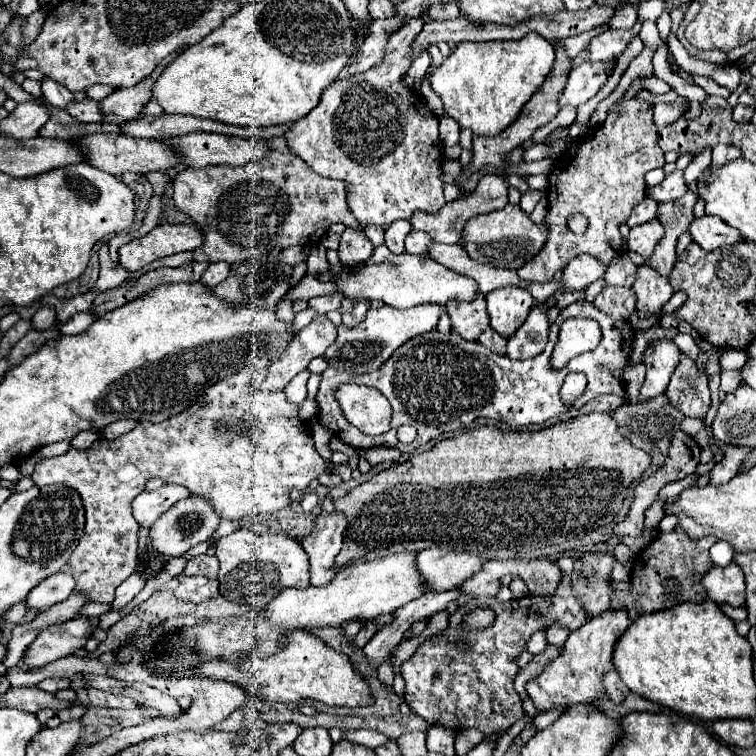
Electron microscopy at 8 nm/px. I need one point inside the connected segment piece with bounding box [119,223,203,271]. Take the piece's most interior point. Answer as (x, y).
(164, 240)

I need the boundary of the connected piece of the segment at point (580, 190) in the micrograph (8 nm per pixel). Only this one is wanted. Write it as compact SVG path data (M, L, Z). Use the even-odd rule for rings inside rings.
M633 97L625 103L615 103L609 107L607 119L601 127L597 127L591 135L573 141L571 147L567 147L563 155L555 159L547 193L547 241L541 253L537 253L517 271L519 277L531 283L547 283L557 271L565 269L565 265L581 253L589 253L603 263L611 263L615 255L623 253L619 225L627 221L631 209L647 197L643 175L649 169L663 165L665 159L657 145L653 105ZM573 213L583 213L589 219L589 227L583 235L573 235L567 229L567 217Z

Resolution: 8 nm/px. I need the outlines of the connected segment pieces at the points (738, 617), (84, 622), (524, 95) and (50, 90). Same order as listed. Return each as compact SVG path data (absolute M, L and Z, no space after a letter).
M723 605L723 607L721 607L721 611L723 611L731 621L735 621L735 623L739 623L739 621L743 621L743 619L747 617L747 609L745 609L745 607L731 607L731 605Z
M75 617L61 625L51 625L41 631L37 639L27 647L21 659L29 669L45 667L51 661L73 655L73 651L85 647L91 637L91 623L87 617Z
M535 33L519 41L459 43L451 57L433 71L431 87L441 97L445 113L463 129L471 129L475 135L499 135L551 73L553 61L553 45Z
M45 79L45 81L43 81L43 97L45 97L51 105L57 105L57 107L65 109L67 103L71 103L73 93L71 93L67 87L59 85L57 81Z

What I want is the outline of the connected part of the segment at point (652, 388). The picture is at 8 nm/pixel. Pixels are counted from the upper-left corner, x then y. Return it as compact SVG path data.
M661 339L661 341L649 343L649 347L643 355L643 363L647 367L647 377L641 387L641 395L645 399L665 393L665 389L671 381L671 375L673 375L675 367L679 365L679 357L681 357L681 351L677 349L677 345L673 341Z

